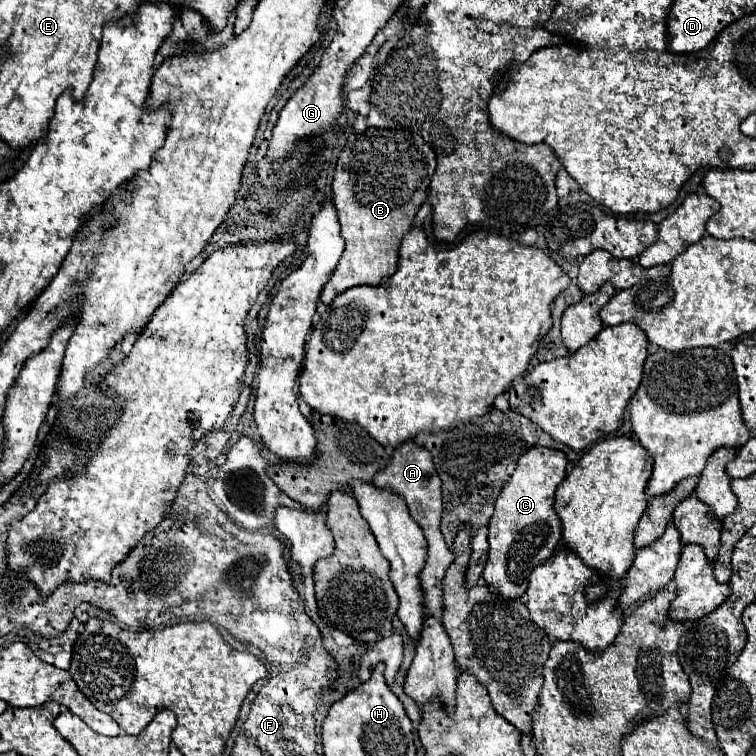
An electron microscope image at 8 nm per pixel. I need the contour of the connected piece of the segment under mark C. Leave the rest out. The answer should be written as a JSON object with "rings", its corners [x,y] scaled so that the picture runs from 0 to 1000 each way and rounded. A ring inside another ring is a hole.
{"rings":[[[701,591],[688,602],[683,623],[675,628],[653,668],[653,681],[646,694],[648,729],[640,750],[640,769],[648,776],[656,776],[659,787],[667,792],[690,790],[698,776],[704,750],[730,737],[733,726],[743,716],[743,692],[733,676],[733,660],[738,642],[749,631],[749,615],[751,610],[743,597]]]}

